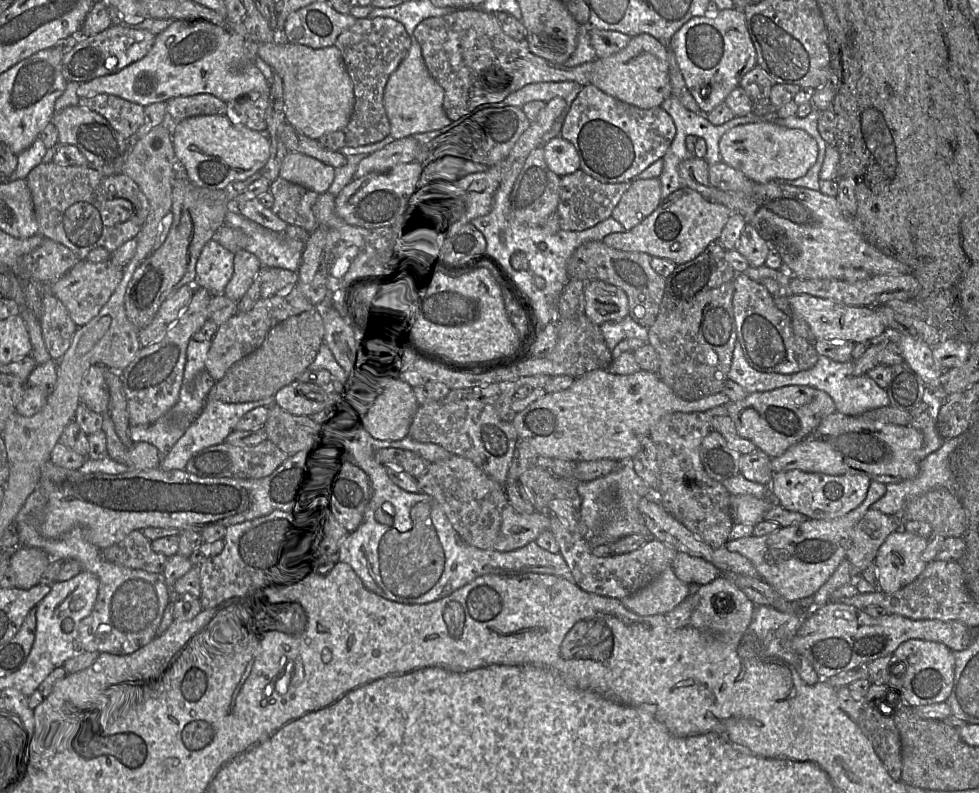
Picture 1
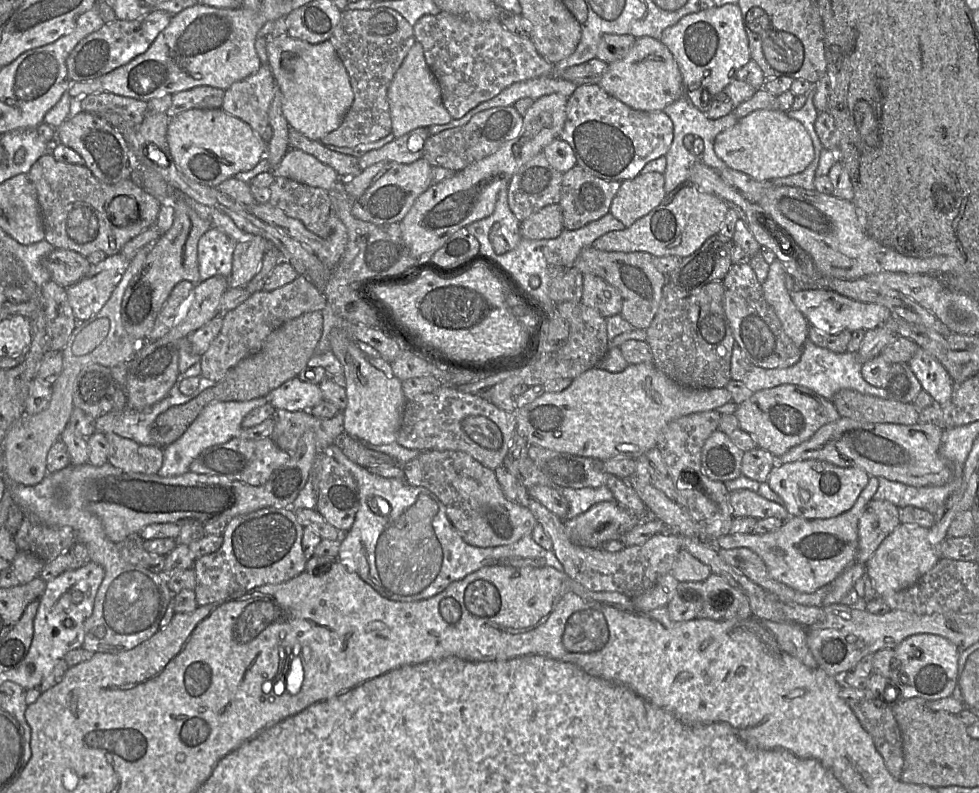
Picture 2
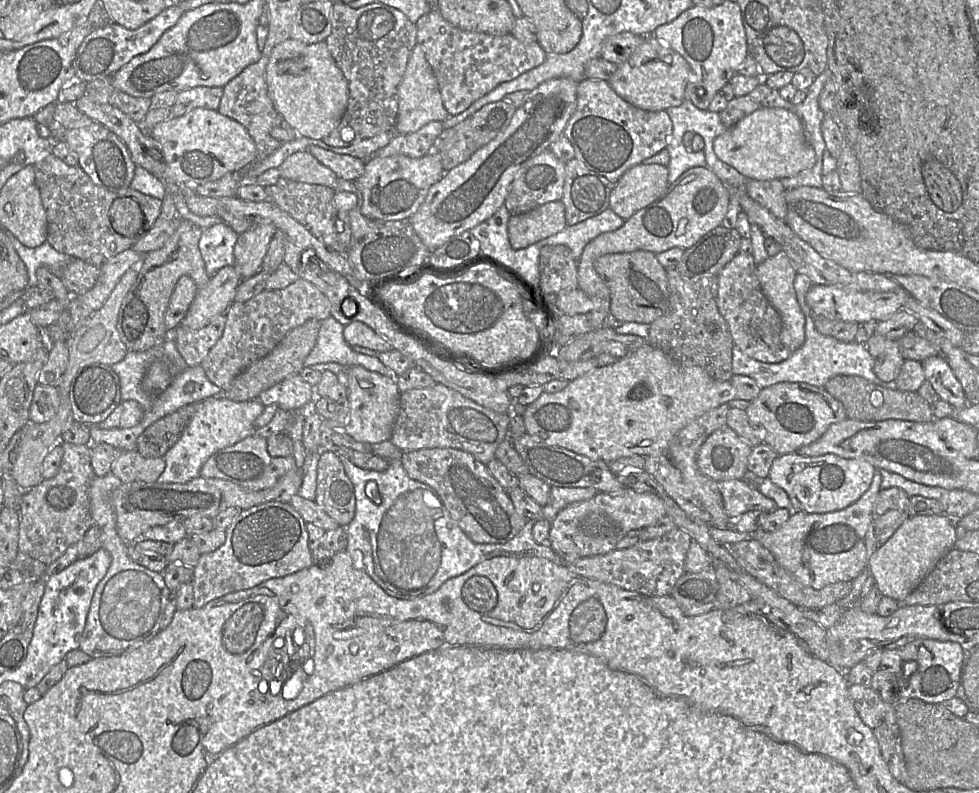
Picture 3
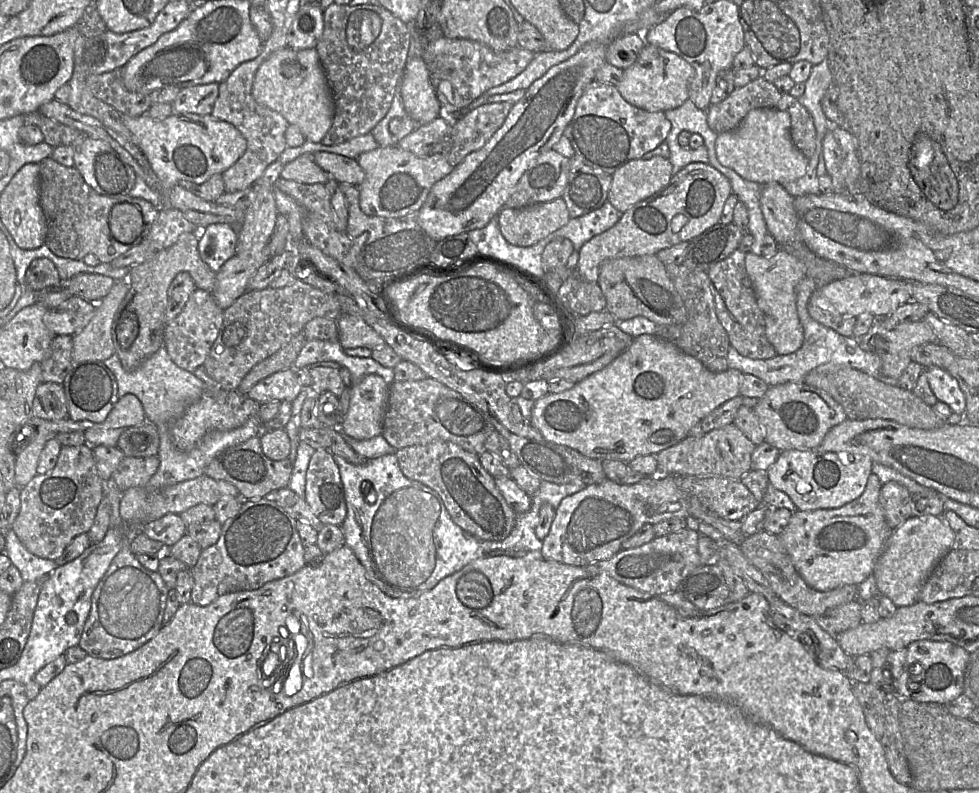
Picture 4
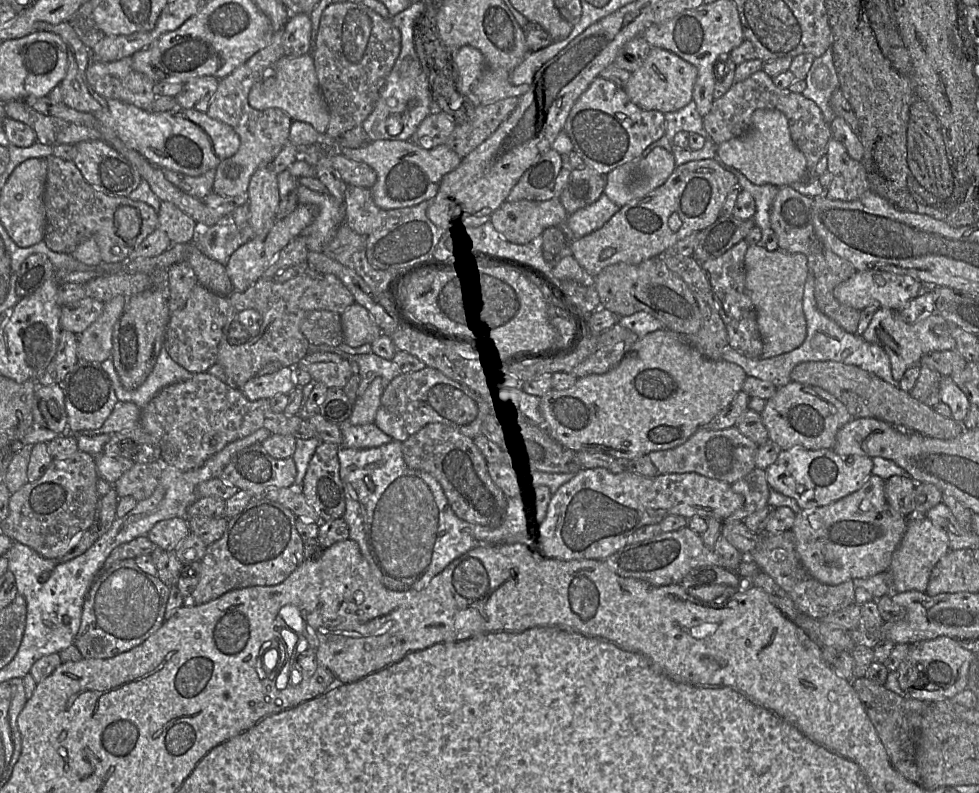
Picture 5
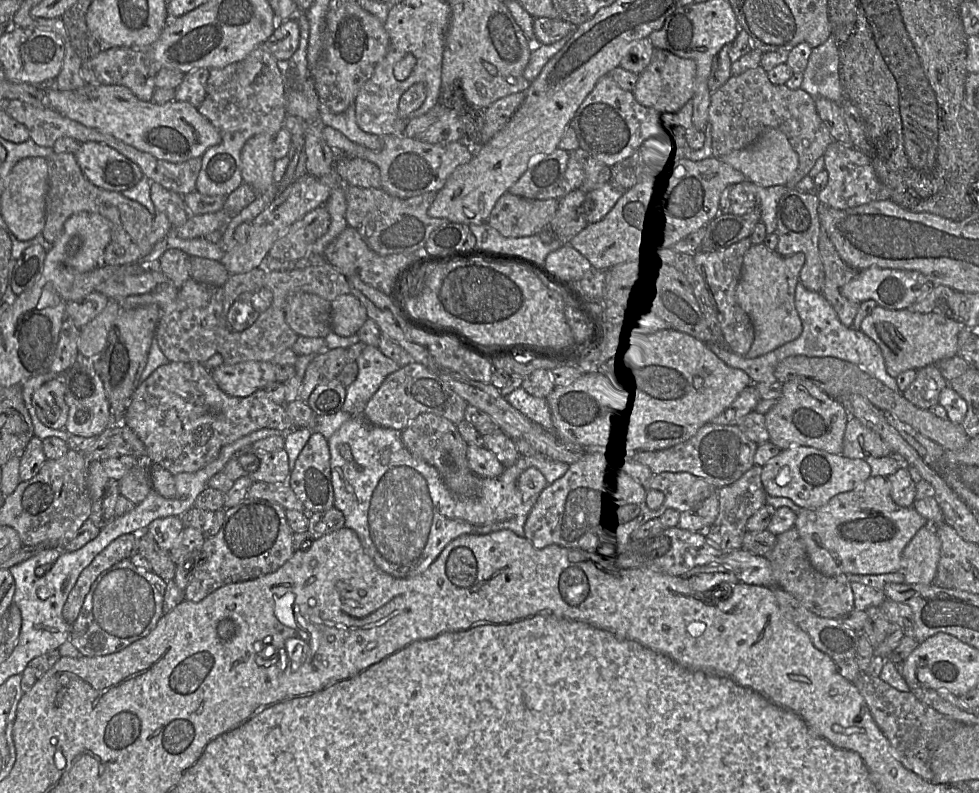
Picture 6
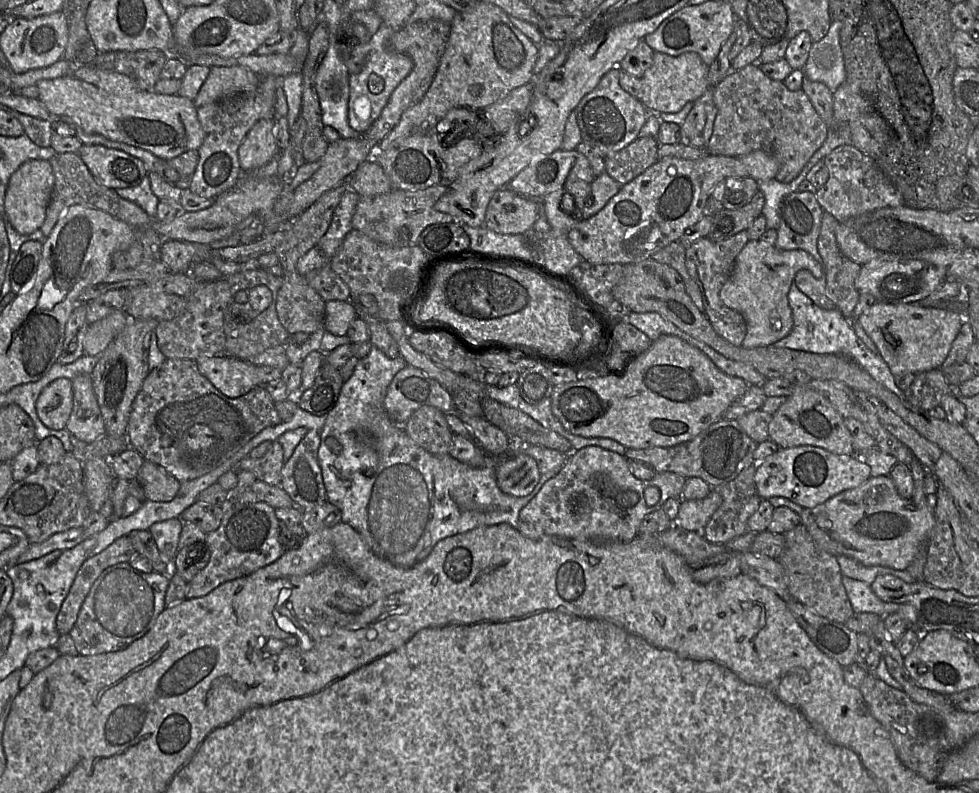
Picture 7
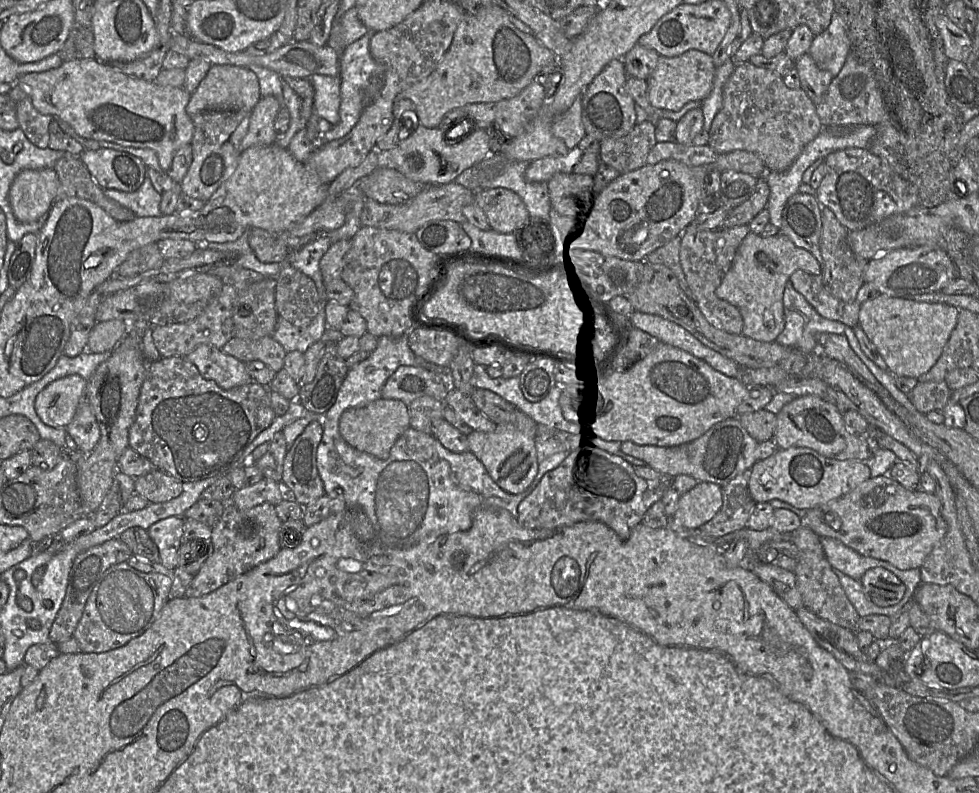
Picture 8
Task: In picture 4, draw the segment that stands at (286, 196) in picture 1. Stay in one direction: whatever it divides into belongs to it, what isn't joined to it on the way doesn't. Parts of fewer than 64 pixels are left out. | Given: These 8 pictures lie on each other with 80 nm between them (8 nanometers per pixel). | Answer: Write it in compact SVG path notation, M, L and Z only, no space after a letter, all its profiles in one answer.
M279 178L273 187L281 190L303 207L304 217L302 220L302 228L305 239L326 255L356 270L357 257L368 238L368 233L363 232L358 237L352 238L347 232L340 232L336 229L333 221L333 209L331 207L330 196L325 188L325 184L305 184Z

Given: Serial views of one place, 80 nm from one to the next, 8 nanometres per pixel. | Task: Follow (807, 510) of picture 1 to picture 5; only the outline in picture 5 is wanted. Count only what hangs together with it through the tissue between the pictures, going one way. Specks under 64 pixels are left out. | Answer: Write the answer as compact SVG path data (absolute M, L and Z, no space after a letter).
M793 447L782 450L776 461L765 470L771 490L793 499L801 510L827 506L857 490L872 475L869 457L849 456L843 459L832 449L807 450Z

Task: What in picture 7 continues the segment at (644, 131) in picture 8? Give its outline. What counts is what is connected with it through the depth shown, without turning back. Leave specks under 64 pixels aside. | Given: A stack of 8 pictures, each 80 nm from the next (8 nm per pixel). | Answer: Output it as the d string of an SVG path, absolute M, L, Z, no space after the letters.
M638 136L620 151L605 157L606 172L623 186L658 161L658 148L656 138Z

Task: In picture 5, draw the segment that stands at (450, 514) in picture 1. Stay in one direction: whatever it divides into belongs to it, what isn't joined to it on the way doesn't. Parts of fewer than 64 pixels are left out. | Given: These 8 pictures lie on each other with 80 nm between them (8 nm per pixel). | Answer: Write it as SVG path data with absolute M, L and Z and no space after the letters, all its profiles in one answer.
M430 423L402 442L401 448L409 468L427 472L439 482L458 518L486 528L496 528L502 524L507 499L492 481L487 462L472 439L451 426Z

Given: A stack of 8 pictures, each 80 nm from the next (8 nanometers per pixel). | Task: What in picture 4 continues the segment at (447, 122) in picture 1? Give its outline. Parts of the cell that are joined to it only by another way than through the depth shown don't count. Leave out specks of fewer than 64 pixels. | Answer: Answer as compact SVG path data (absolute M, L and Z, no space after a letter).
M422 56L408 58L401 96L407 114L419 125L428 124L440 116L441 105Z

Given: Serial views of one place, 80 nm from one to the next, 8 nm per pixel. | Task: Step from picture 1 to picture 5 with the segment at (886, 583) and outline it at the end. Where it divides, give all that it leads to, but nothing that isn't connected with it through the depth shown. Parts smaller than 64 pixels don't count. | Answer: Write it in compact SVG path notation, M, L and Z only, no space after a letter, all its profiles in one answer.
M912 516L909 518L904 537L886 571L891 575L891 593L911 590L925 592L933 568L949 551L949 539L944 530L926 517Z

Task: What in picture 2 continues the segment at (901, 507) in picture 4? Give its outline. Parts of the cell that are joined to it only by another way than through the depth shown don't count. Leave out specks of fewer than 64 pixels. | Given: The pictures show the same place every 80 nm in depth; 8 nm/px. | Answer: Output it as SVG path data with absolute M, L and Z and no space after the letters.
M871 500L858 523L858 549L854 563L866 565L883 541L901 525L901 509L886 500Z

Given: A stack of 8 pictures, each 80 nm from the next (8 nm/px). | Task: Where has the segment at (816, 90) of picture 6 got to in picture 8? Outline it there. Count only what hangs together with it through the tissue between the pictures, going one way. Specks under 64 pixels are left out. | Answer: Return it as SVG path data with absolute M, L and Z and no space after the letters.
M833 12L824 32L814 35L808 53L820 69L830 72L833 77L839 74L850 53L850 42L838 13Z

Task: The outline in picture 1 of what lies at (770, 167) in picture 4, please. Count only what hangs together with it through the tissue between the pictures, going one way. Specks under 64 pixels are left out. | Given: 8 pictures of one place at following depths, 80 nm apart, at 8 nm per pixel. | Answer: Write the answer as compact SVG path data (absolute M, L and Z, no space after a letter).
M773 121L737 125L724 133L719 141L722 162L742 172L755 183L767 183L775 178L797 179L803 176L817 158L817 143L806 131L787 128Z

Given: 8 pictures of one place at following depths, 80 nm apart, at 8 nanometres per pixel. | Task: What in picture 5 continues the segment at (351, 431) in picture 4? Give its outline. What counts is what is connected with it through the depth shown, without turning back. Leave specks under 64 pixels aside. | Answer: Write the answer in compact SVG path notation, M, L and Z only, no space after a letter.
M376 377L362 396L357 397L348 418L352 425L373 424L386 386L381 377Z

